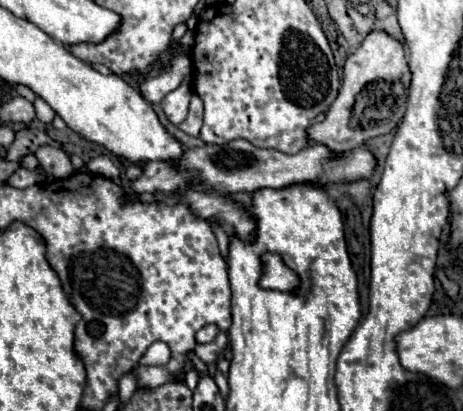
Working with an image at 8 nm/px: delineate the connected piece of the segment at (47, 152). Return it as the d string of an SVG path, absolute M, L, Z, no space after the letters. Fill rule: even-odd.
M42 146L36 150L36 158L40 162L40 166L44 168L46 174L50 174L52 178L70 178L72 174L76 174L76 168L70 162L70 156L64 150L52 148L52 146Z

